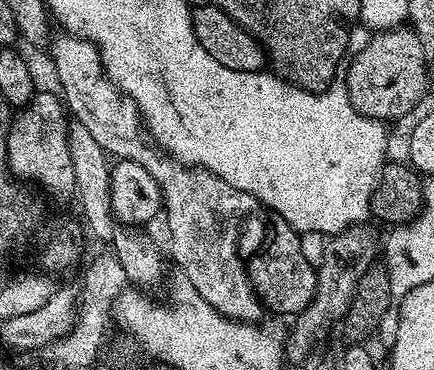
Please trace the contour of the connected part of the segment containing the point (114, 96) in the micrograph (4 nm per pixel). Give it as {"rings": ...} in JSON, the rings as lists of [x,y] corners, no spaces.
{"rings":[[[59,33],[54,39],[55,36],[50,40],[49,48],[51,47],[51,59],[55,62],[55,75],[59,78],[58,90],[74,122],[85,125],[93,141],[97,141],[97,145],[101,145],[101,149],[105,149],[108,156],[116,160],[137,161],[141,169],[147,169],[159,182],[159,189],[163,193],[165,219],[167,215],[167,243],[171,246],[172,261],[183,270],[182,278],[191,283],[193,289],[197,289],[197,293],[201,293],[201,297],[205,297],[205,301],[209,301],[209,305],[213,305],[213,309],[217,309],[217,313],[221,313],[225,318],[235,319],[239,323],[258,324],[262,320],[259,318],[265,315],[265,308],[247,276],[244,256],[239,256],[239,226],[242,225],[243,218],[257,207],[256,199],[229,185],[213,172],[206,171],[204,167],[192,167],[179,162],[162,147],[149,141],[143,117],[139,114],[139,106],[124,95],[113,80],[107,78],[103,69],[103,58],[99,56],[99,48],[94,43],[70,33]]]}

